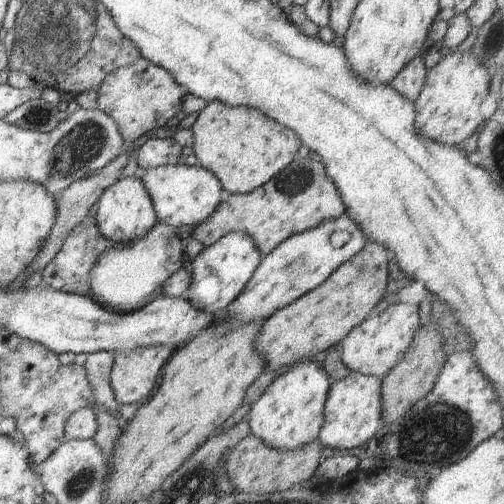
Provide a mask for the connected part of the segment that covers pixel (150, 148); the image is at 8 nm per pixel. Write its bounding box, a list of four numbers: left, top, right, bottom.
[136,137,182,172]

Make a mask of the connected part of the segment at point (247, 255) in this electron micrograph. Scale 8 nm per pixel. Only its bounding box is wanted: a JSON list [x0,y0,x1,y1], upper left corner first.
[182,232,262,315]

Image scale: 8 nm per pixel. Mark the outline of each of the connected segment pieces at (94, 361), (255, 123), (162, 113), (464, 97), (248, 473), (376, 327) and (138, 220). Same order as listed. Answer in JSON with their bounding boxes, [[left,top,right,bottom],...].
[[84,351,120,410],[190,101,302,194],[96,56,189,142],[414,50,491,147],[223,434,323,494],[342,304,420,379],[92,174,158,245]]

